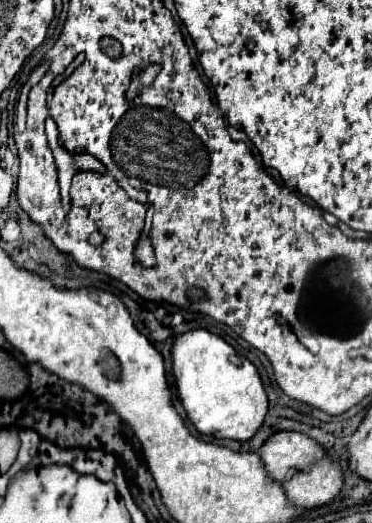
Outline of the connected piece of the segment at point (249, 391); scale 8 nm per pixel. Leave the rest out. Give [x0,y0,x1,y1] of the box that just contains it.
[173,329,269,441]

